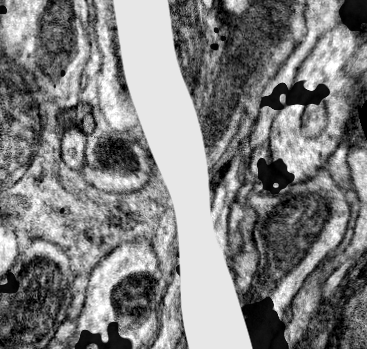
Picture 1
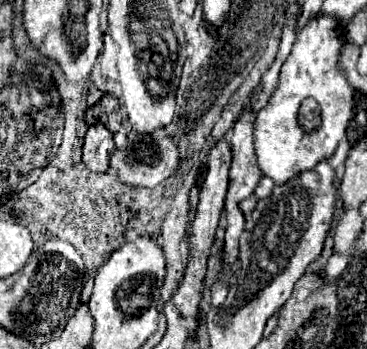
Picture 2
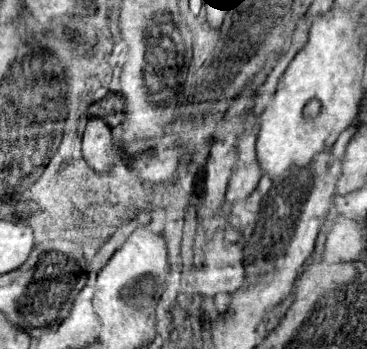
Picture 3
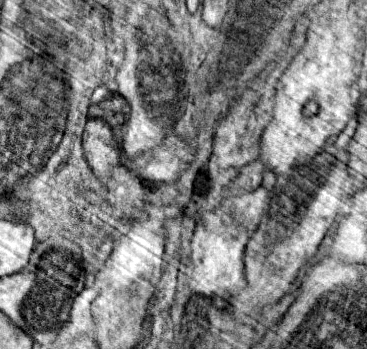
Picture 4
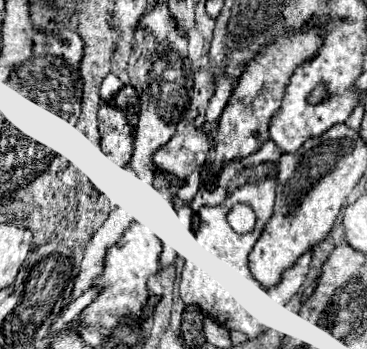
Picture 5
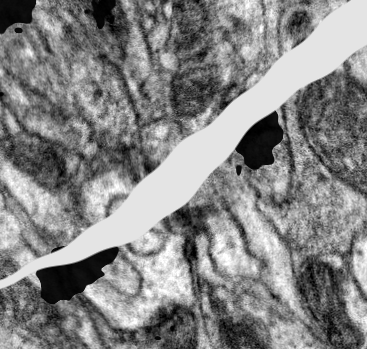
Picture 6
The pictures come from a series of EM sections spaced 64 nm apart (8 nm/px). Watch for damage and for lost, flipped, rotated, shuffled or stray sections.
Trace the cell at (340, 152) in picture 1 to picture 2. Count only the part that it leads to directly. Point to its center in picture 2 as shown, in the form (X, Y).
(339, 158)

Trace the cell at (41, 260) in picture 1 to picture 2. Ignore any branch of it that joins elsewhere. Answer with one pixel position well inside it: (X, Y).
(37, 306)

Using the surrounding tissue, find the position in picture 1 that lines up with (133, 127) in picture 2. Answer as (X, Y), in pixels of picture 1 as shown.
(103, 132)

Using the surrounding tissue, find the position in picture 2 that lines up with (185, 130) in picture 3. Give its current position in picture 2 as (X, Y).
(186, 131)

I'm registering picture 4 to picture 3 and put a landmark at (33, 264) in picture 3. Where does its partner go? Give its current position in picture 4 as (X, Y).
(34, 266)

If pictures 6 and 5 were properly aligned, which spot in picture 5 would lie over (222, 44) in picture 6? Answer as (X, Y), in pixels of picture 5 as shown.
(150, 39)

